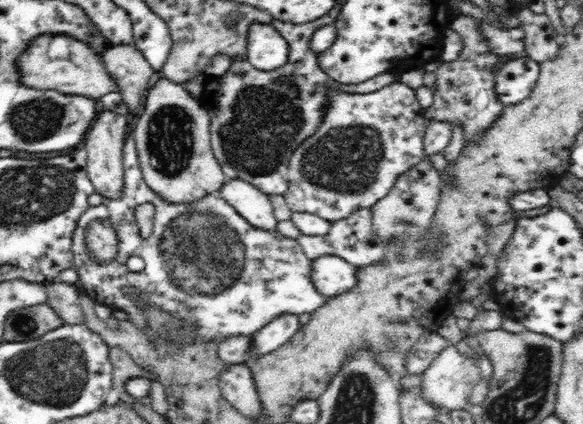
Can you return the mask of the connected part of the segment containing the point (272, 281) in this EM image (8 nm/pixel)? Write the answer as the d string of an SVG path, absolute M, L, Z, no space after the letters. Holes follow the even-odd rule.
M128 137L125 139L125 145L123 147L124 153L124 185L123 185L123 194L120 198L117 198L116 201L111 201L111 199L103 199L102 205L98 207L89 207L86 209L83 217L80 217L80 220L77 221L76 229L74 230L72 236L72 251L74 254L74 265L76 265L76 272L80 276L80 284L82 292L84 295L92 298L95 302L103 303L108 308L125 311L128 314L129 320L140 329L146 329L148 327L148 318L150 318L149 311L154 308L154 310L162 310L168 313L175 313L181 321L185 323L195 323L197 327L197 335L204 339L205 341L215 341L217 344L220 341L224 341L226 337L232 337L236 335L252 336L259 329L262 329L265 325L268 325L275 317L283 316L284 314L294 314L300 315L301 313L315 312L320 306L323 306L327 301L328 297L322 295L314 286L312 282L312 265L310 258L304 254L301 245L297 240L288 238L280 232L270 232L270 230L261 230L256 229L254 226L248 224L223 198L219 198L217 195L208 195L204 199L200 199L196 204L192 205L171 205L167 201L159 198L159 195L156 192L152 192L152 189L148 188L147 183L144 182L143 173L140 168L140 163L138 161L138 154L135 147L135 140L133 137ZM144 203L152 203L156 207L156 214L153 220L153 227L151 235L143 239L140 236L140 230L138 228L138 222L136 222L136 217L134 209ZM96 220L108 220L108 224L112 226L116 238L118 238L118 253L114 259L110 261L98 261L94 259L87 250L87 239L86 239L86 230L89 228L89 225ZM133 255L142 257L145 263L143 271L139 273L132 273L128 270L126 261L130 259Z

